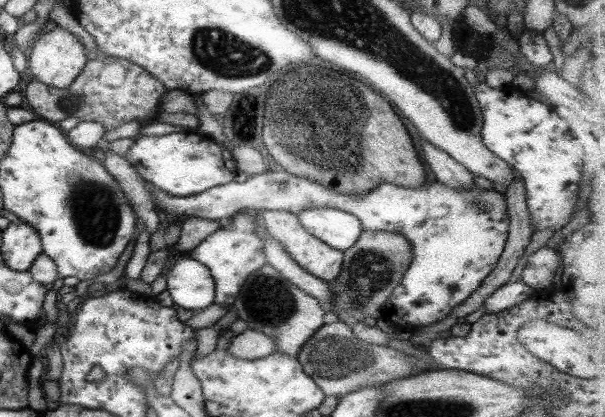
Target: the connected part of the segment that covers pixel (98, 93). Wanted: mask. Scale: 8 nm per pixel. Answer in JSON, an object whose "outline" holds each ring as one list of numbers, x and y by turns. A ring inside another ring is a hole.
{"outline":[[98,56,93,60,86,61,76,79,66,89,56,89,50,87,50,85,44,85,40,81,34,81,32,78,26,85,24,97,30,107,32,107,32,112,37,119,56,124,61,119,74,116,80,122,96,122,102,124,104,131,108,131,128,121,137,121,141,125,146,125,146,123,154,121,156,115,160,113,159,98,166,91,164,85,157,79,154,79,142,67,130,63,130,61,125,59,112,56]]}

